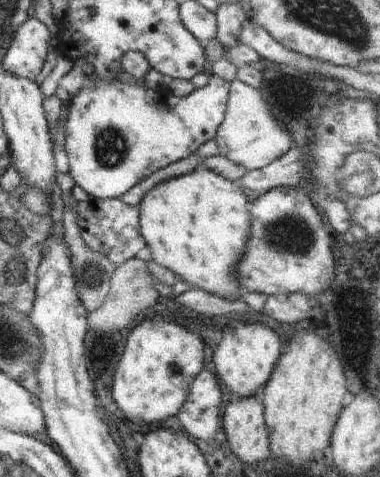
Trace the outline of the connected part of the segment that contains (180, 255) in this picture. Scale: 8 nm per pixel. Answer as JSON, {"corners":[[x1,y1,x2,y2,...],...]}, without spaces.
{"corners":[[196,168,186,175,174,177,154,185,137,205,140,235,150,248,152,259,175,273,176,279,186,281,190,287,202,289,210,295,224,297,226,301,238,299,246,289,240,285,234,265,246,253,246,241,250,239,250,202,242,189,233,181,226,179,210,169]]}

